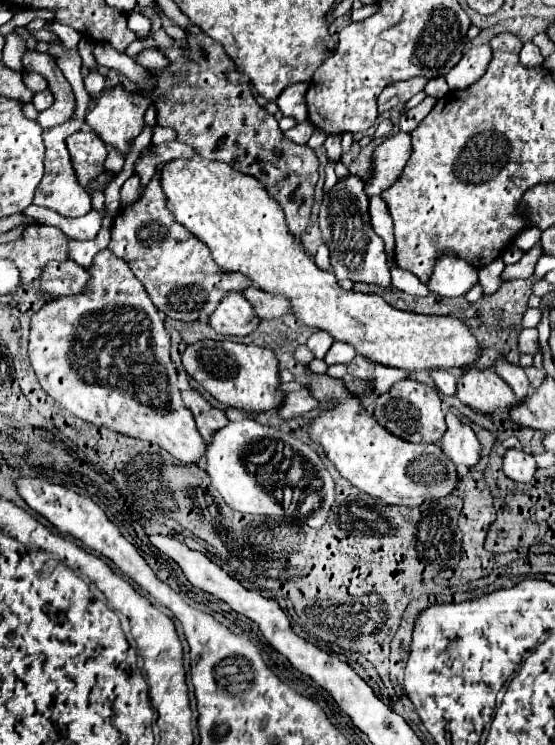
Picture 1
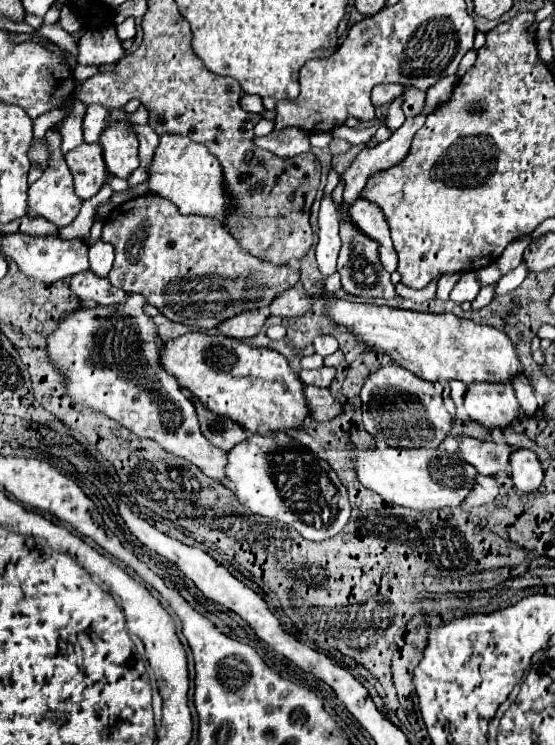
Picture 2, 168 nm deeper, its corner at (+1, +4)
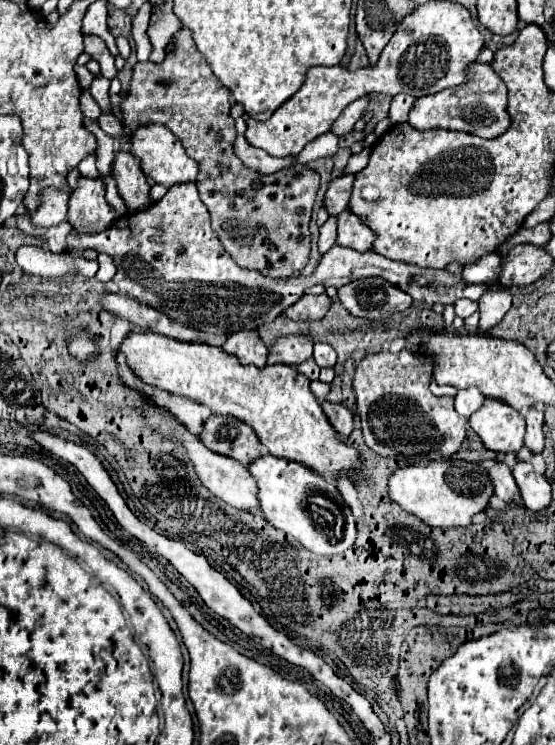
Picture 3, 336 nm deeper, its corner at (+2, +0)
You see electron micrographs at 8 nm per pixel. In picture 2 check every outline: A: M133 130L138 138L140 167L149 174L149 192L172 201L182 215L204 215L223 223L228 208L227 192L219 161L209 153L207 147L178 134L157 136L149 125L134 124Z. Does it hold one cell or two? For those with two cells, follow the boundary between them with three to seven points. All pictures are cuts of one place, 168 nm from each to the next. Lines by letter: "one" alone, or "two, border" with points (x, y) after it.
A: two, border (159, 136), (153, 153), (147, 170)

